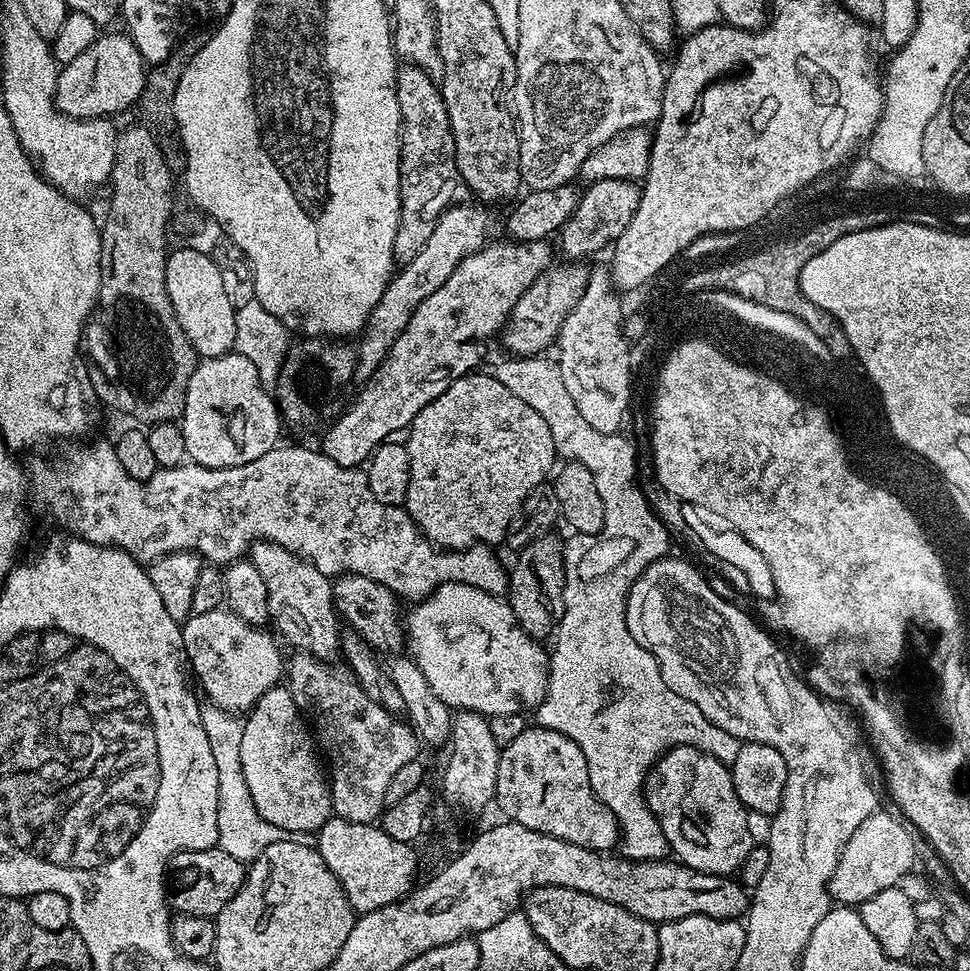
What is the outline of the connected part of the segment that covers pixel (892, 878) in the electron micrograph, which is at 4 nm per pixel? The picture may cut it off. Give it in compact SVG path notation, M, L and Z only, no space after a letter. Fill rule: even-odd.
M883 810L873 812L872 816L866 818L866 822L862 822L862 826L858 826L858 830L854 830L854 834L850 834L850 838L844 843L844 849L838 858L838 866L828 879L828 895L837 905L865 904L870 898L874 898L874 894L897 887L901 878L913 871L917 863L917 841L909 825L889 812Z

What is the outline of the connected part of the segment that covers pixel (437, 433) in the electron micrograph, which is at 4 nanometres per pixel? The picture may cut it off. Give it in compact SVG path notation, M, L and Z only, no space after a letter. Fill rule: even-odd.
M477 370L469 375L460 376L452 382L445 392L438 394L434 402L426 405L417 416L412 419L410 427L407 429L406 447L410 458L410 482L408 483L408 493L404 499L406 511L412 520L420 527L421 532L441 550L463 550L473 546L497 546L504 540L504 535L509 535L513 520L516 519L520 508L524 504L524 499L545 483L548 471L552 468L552 463L558 460L554 438L550 438L550 426L546 426L543 418L538 418L535 410L526 406L518 394L510 394L502 382L494 374L483 376L483 371Z

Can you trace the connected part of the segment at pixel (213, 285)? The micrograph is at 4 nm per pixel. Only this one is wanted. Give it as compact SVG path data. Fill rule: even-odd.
M183 246L177 252L169 251L166 262L166 294L170 294L170 302L186 338L196 347L197 353L201 357L225 356L233 351L235 314L236 309L230 306L230 301L226 298L226 293L222 287L222 274L218 274L218 266L214 266L211 255L198 253L189 246Z

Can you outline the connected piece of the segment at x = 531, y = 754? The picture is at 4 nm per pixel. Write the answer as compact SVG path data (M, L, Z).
M525 727L524 732L518 734L518 738L514 738L514 742L501 747L494 804L508 815L505 817L513 824L521 824L530 830L538 830L562 842L588 848L591 852L611 853L622 840L616 816L597 798L590 786L586 758L578 742L566 738L566 734L558 734L549 728Z

